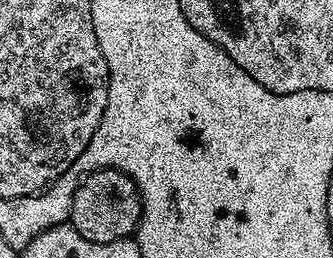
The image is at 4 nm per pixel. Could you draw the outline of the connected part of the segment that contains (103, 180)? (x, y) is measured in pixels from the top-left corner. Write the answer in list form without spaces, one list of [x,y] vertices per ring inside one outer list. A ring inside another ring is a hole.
[[[100,168],[98,172],[88,172],[80,179],[69,206],[69,223],[89,242],[117,242],[134,237],[135,227],[143,213],[143,198],[135,181],[116,168]]]

